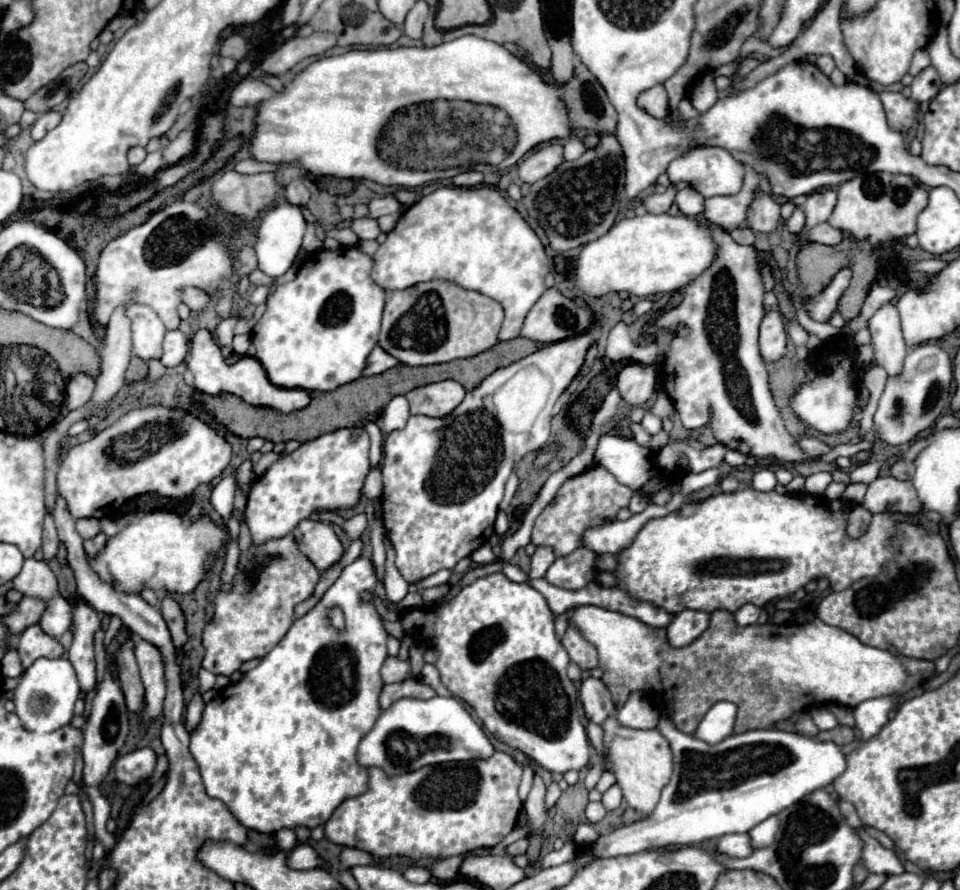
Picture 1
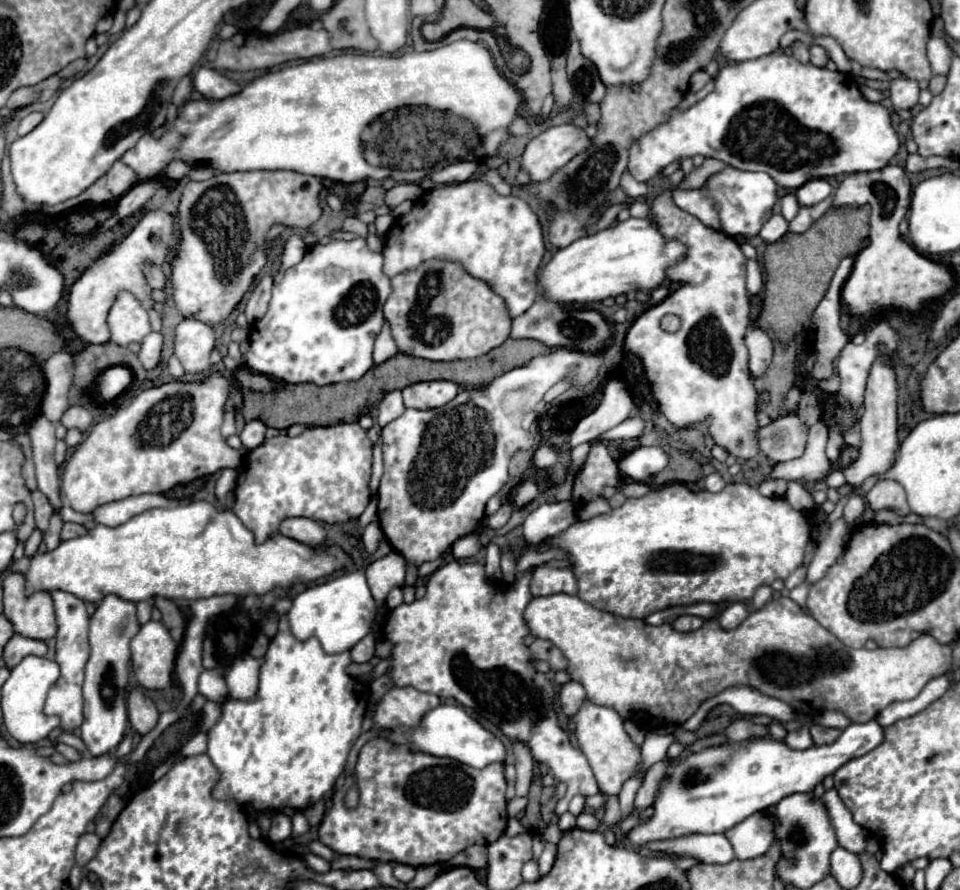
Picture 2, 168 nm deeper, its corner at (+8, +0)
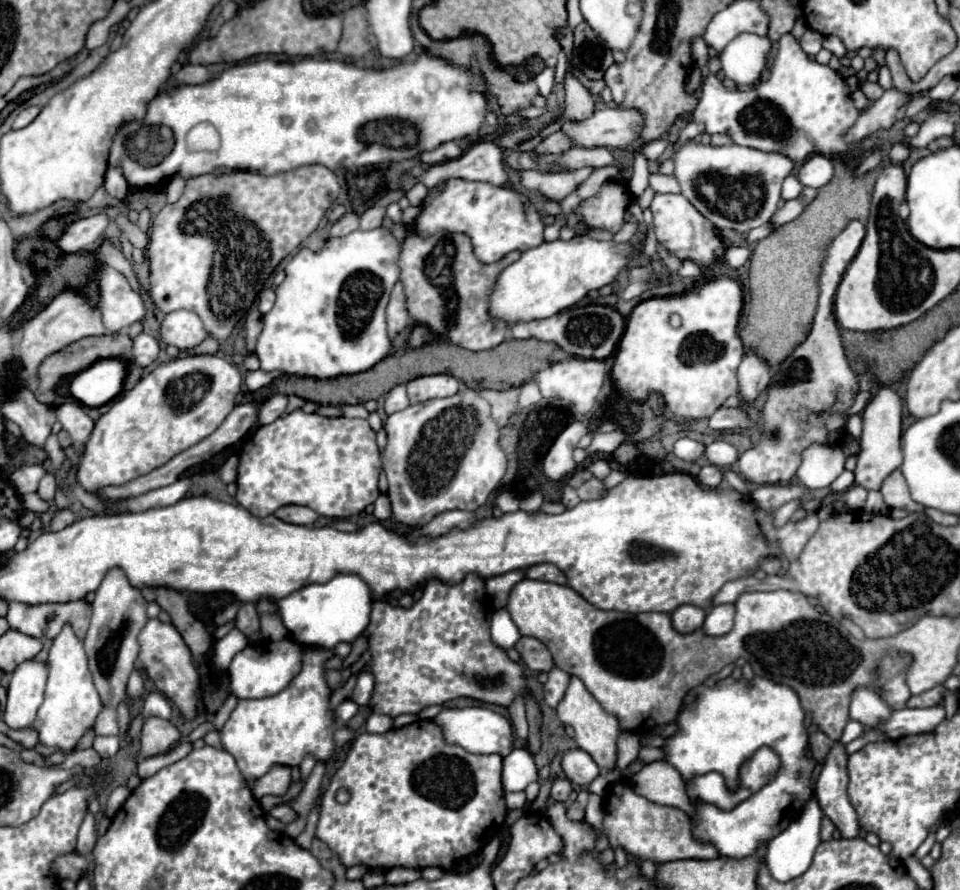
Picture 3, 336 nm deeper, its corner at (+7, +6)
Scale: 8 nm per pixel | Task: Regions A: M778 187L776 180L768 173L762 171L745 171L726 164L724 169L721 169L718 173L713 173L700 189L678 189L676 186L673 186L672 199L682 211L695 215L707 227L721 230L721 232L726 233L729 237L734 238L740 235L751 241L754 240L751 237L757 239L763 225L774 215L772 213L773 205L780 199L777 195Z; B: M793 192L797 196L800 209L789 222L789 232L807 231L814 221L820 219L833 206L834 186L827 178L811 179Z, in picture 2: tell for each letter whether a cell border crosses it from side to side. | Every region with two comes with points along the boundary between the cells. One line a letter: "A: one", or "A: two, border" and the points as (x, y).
A: two, border (700, 189), (713, 203), (720, 229)
B: two, border (833, 194), (829, 194), (814, 204), (800, 206)

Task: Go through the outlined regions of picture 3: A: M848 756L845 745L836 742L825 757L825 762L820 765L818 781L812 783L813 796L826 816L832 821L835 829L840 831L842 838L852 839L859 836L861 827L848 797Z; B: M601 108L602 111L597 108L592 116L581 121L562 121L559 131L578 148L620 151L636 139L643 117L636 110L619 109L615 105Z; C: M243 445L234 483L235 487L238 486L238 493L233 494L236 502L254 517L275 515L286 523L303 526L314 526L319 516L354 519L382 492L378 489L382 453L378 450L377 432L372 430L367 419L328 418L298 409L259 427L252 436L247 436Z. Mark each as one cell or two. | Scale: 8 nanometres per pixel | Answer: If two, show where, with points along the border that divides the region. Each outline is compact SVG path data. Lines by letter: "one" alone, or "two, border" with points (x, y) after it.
A: one
B: one
C: two, border (273, 514), (282, 505), (300, 504), (308, 506), (319, 515)

